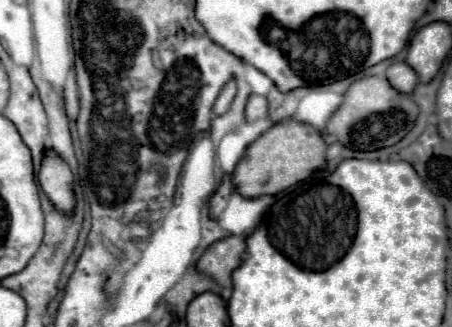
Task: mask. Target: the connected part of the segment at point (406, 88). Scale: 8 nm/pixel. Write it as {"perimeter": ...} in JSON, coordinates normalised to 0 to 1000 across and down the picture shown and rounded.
{"perimeter":[[[900,190],[865,196],[856,214],[856,245],[865,245],[865,257],[883,269],[883,281],[900,281],[900,287],[909,287],[927,251],[923,220]]]}

